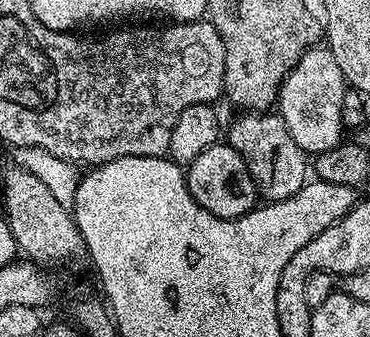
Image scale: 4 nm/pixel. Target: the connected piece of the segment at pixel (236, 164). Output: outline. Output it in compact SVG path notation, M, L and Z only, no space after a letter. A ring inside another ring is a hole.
M217 142L208 146L188 165L185 173L186 185L192 198L196 198L196 202L200 202L200 206L204 206L208 214L216 214L216 218L235 220L246 212L251 212L259 203L258 187L254 185L244 158L240 158L240 154L228 142Z

